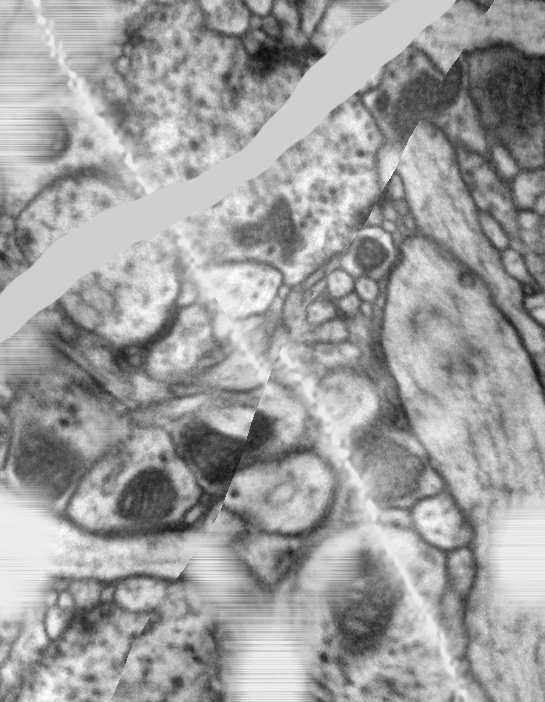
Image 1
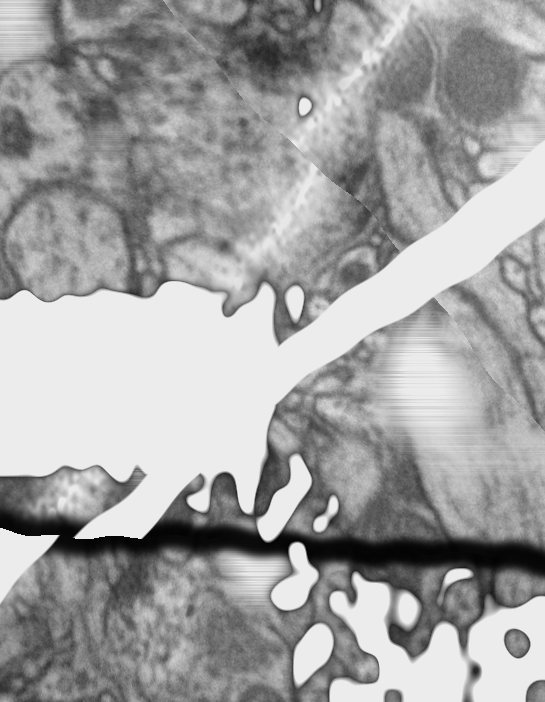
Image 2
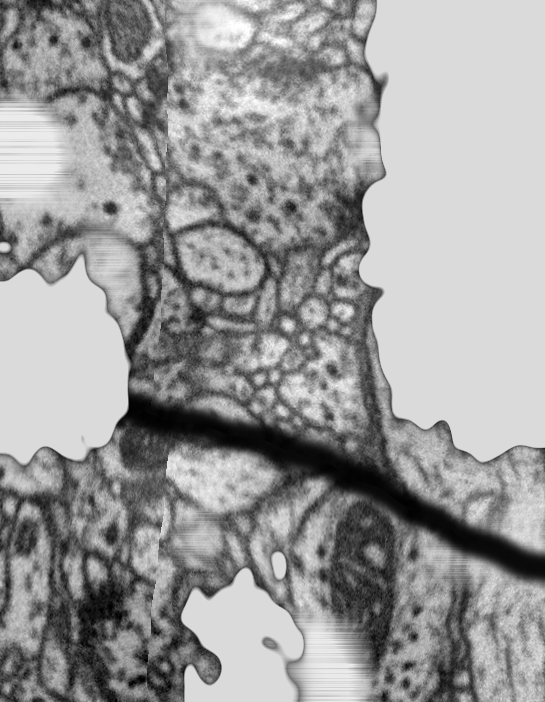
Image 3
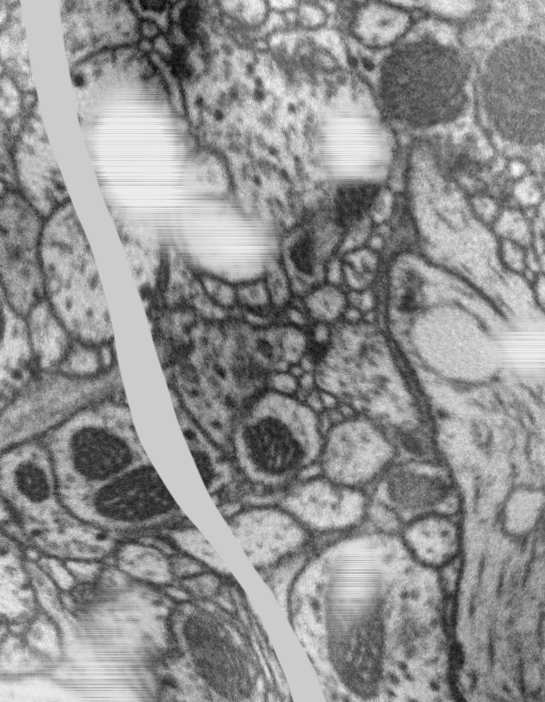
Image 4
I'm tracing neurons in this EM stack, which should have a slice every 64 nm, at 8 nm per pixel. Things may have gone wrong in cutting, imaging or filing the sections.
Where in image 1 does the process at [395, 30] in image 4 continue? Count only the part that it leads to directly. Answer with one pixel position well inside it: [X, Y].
[337, 30]

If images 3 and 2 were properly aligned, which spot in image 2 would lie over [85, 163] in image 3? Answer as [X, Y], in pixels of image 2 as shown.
[50, 129]

